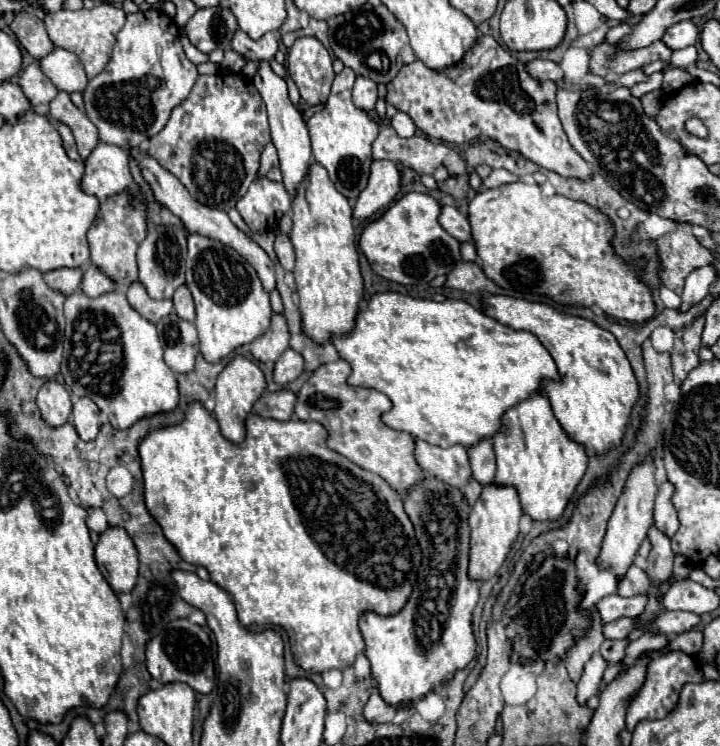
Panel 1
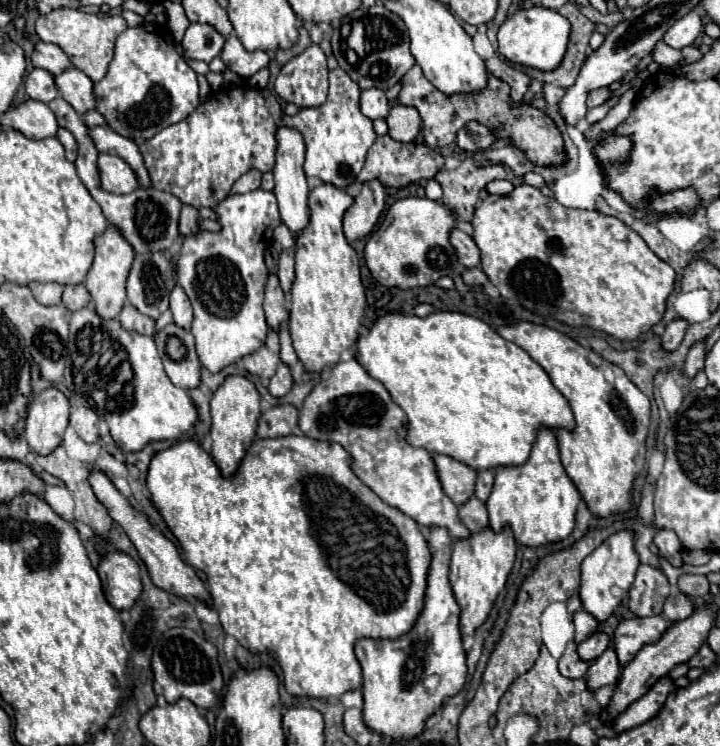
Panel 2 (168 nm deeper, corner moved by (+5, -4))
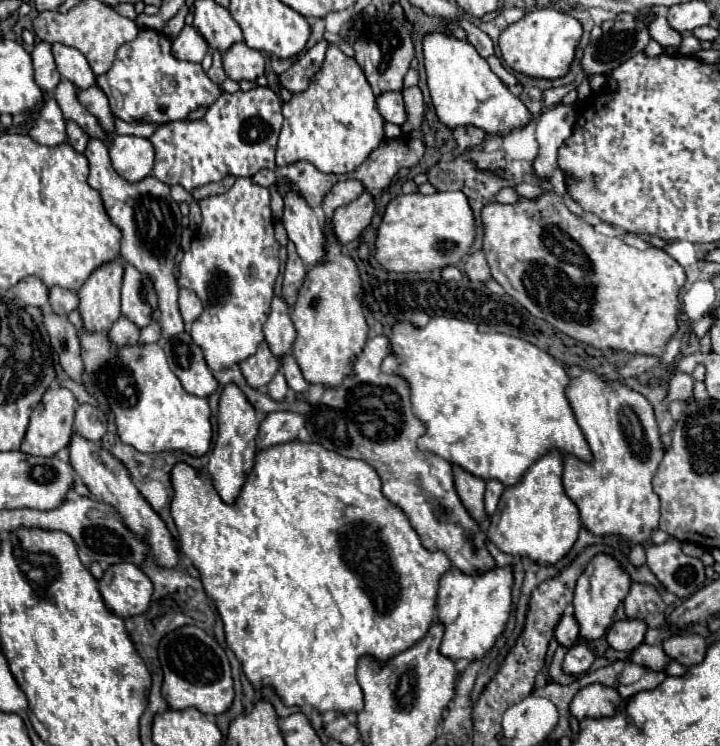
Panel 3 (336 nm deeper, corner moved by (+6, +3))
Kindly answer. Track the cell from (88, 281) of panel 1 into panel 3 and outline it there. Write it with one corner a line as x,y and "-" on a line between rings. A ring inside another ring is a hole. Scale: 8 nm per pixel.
51,287
49,289
49,305
51,305
51,309
55,313
67,315
73,309
77,309
79,299
77,299
77,295
73,291
67,291
67,289
61,289
61,287

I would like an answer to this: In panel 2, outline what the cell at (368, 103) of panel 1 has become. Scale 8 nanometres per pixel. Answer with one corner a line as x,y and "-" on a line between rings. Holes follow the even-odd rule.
368,88
360,92
360,110
370,120
388,116
388,98
378,88

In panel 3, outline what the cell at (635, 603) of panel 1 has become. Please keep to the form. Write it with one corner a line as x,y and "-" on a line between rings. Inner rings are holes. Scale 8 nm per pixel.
569,613
569,615
563,615
563,619
559,621
559,625
557,625
557,629
555,629
555,641
559,643
559,645
563,645
563,647
573,647
579,637
579,625
577,625
577,621
575,621
575,617

